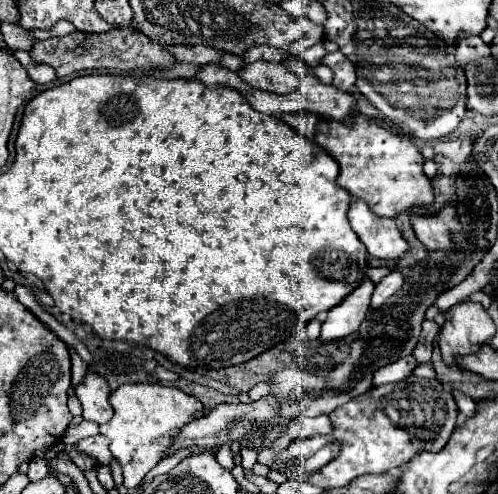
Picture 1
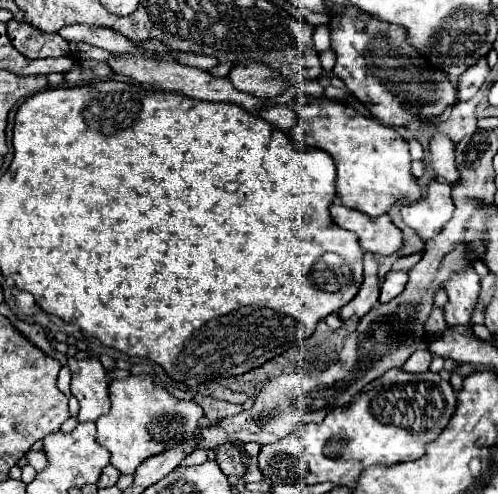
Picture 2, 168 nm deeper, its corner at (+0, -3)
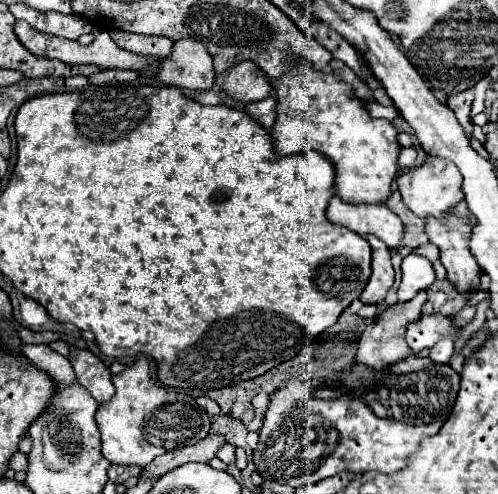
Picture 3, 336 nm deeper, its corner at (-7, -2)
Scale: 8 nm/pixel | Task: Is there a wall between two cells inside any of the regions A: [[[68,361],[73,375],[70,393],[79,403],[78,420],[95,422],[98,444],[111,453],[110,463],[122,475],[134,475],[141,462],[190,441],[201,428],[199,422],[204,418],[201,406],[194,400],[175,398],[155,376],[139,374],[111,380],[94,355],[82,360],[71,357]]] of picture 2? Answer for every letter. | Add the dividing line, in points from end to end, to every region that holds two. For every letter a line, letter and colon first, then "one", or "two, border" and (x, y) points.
A: two, border (111, 380), (107, 387), (110, 407), (94, 421)

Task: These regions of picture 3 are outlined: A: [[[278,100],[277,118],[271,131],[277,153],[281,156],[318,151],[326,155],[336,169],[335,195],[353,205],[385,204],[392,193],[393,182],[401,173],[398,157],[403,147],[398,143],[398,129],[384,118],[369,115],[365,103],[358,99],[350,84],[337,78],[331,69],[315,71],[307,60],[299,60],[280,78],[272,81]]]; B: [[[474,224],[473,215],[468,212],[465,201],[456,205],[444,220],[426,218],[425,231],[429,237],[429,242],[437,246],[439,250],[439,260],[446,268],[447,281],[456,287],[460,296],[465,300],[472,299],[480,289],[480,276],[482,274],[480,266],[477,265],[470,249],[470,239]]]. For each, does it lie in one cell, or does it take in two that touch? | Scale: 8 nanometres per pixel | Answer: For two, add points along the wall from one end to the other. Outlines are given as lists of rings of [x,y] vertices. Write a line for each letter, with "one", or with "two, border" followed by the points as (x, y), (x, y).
A: one
B: one

